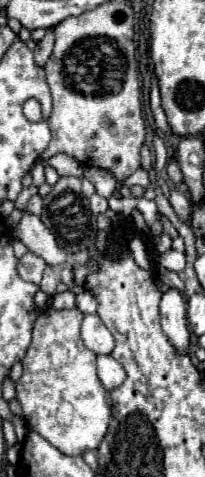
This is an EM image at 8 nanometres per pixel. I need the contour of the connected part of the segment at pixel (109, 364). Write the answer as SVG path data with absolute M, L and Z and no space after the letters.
M110 355L97 356L97 373L107 390L111 387L118 387L126 378L126 373L121 364Z

